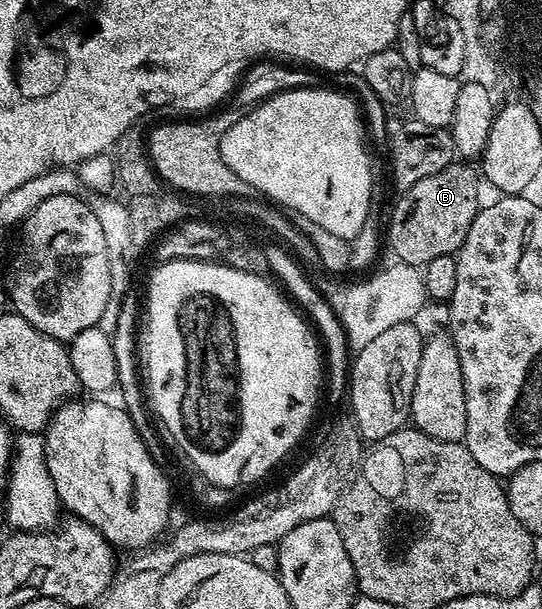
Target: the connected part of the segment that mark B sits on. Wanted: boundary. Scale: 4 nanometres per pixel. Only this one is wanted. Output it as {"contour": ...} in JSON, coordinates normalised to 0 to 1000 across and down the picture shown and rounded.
{"contour":[[[832,268],[804,287],[782,287],[740,319],[720,356],[720,383],[716,376],[716,409],[720,402],[740,433],[782,438],[797,425],[812,425],[812,419],[843,417],[886,342],[886,284],[867,271],[873,269]]]}

